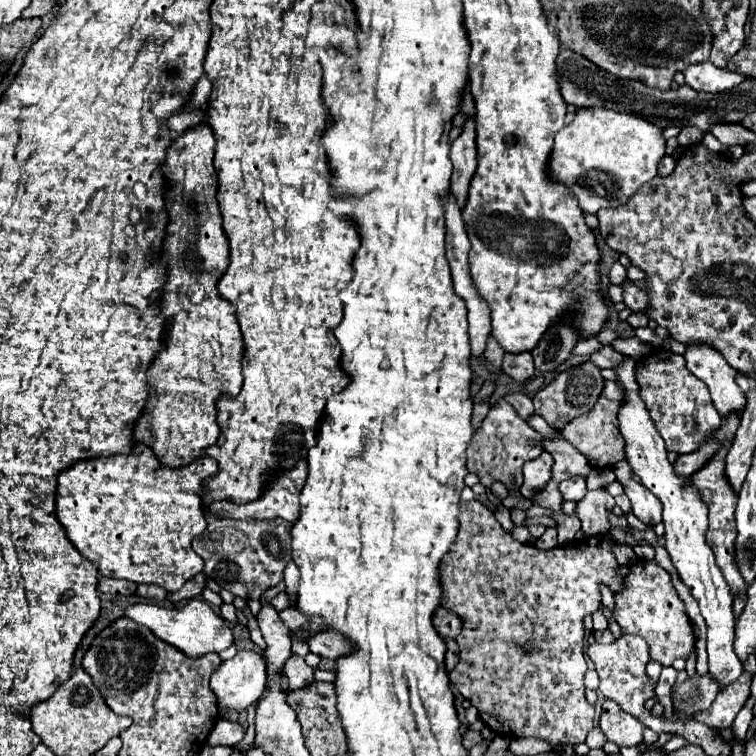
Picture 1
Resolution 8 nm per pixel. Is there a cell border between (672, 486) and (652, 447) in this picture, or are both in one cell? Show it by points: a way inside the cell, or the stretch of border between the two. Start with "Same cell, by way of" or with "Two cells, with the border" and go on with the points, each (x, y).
Same cell, by way of (656, 465)

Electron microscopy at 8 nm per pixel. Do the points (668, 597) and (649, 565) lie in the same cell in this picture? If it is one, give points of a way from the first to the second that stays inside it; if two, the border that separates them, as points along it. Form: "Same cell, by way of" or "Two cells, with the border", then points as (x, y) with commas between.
Same cell, by way of (663, 579)

